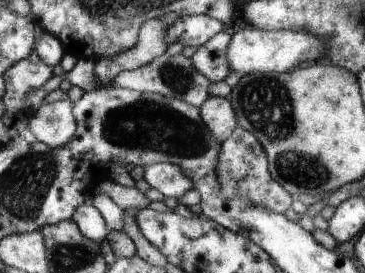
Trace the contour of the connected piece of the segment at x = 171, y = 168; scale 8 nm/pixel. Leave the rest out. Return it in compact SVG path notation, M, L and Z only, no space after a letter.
M159 162L144 166L143 179L152 189L157 189L162 195L180 198L193 184L186 172L176 165Z

